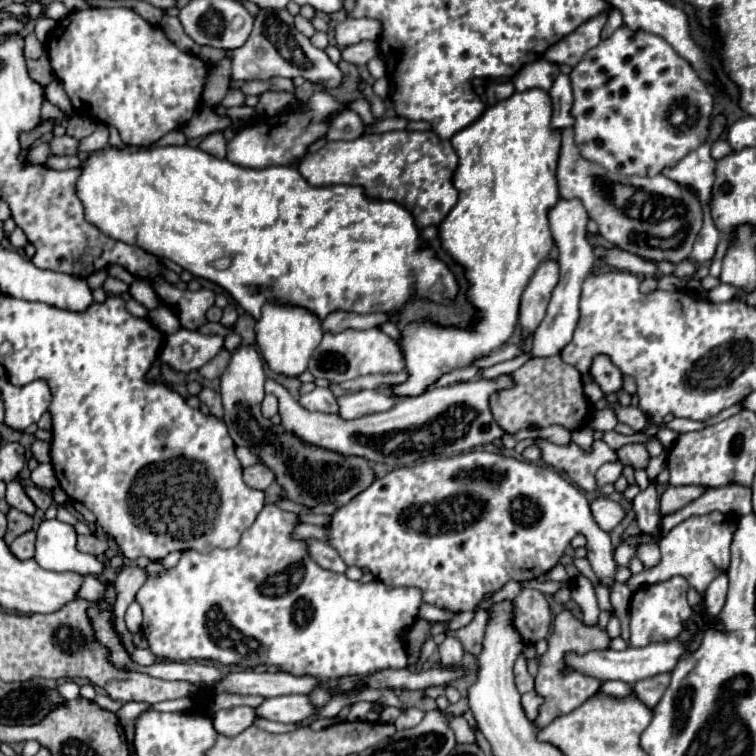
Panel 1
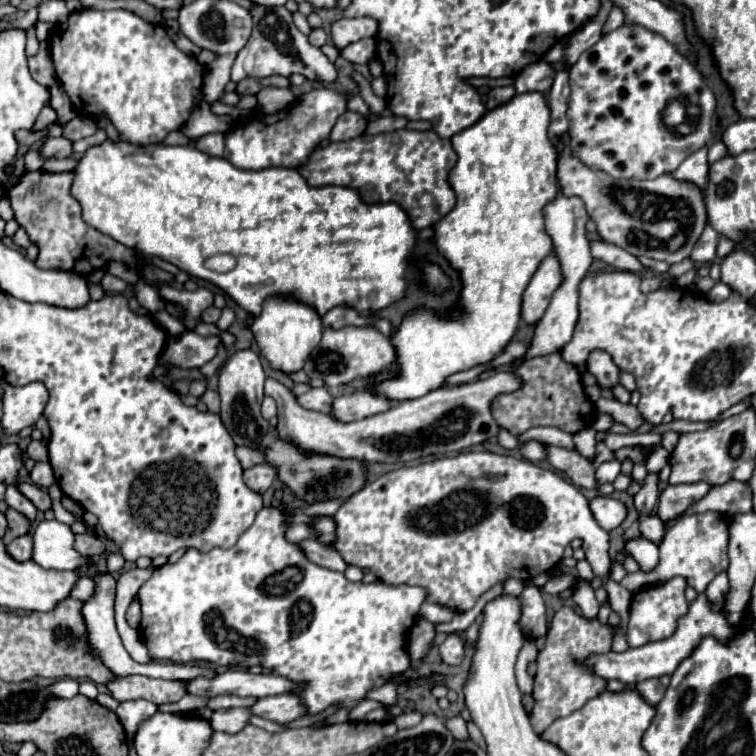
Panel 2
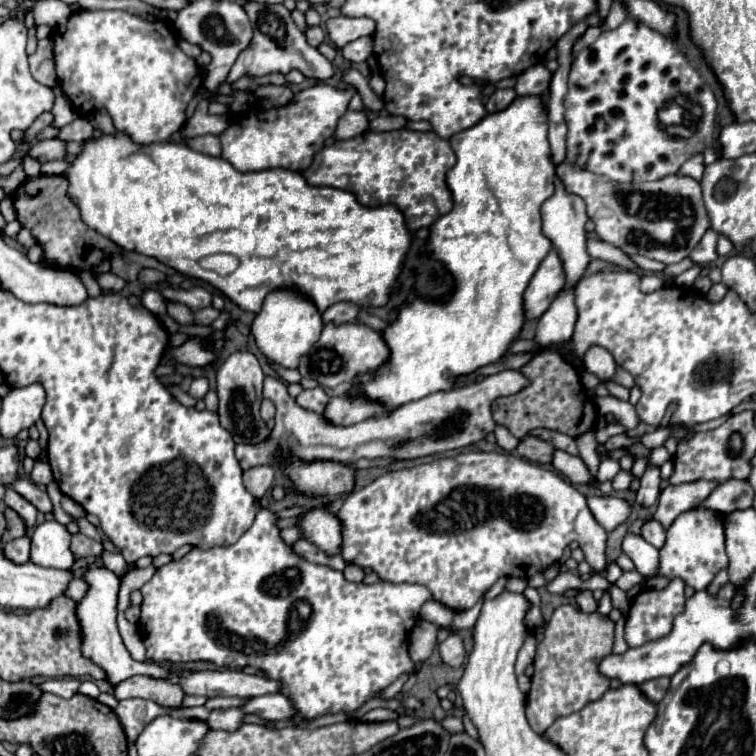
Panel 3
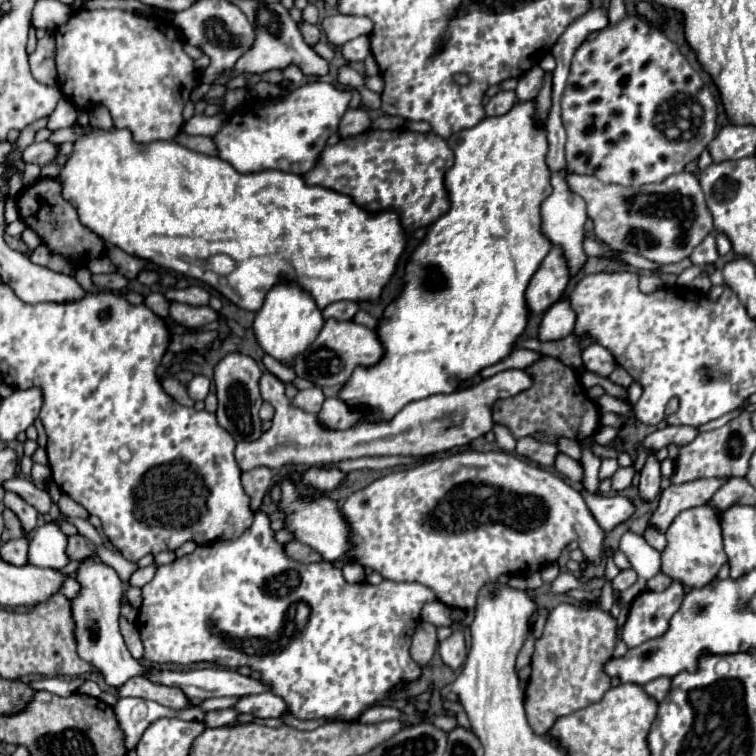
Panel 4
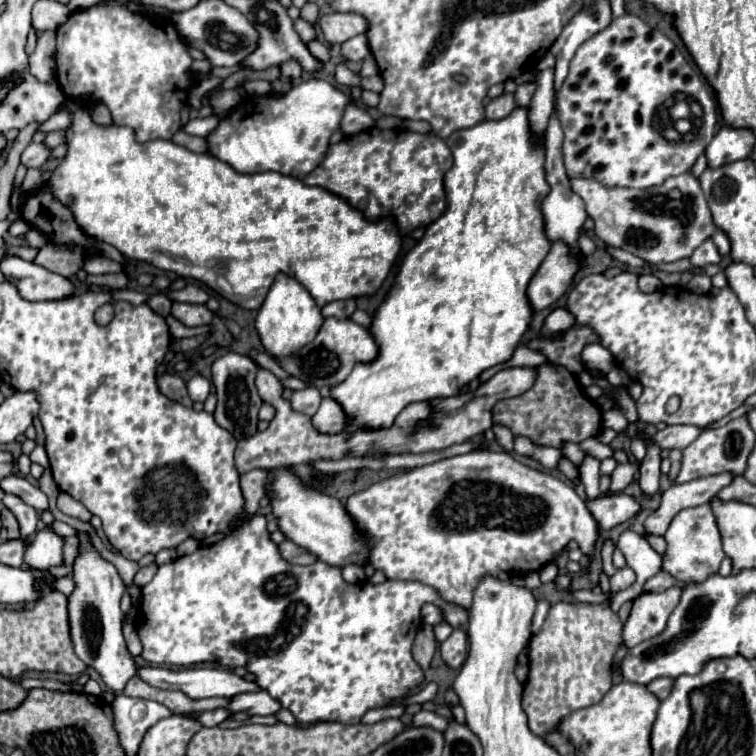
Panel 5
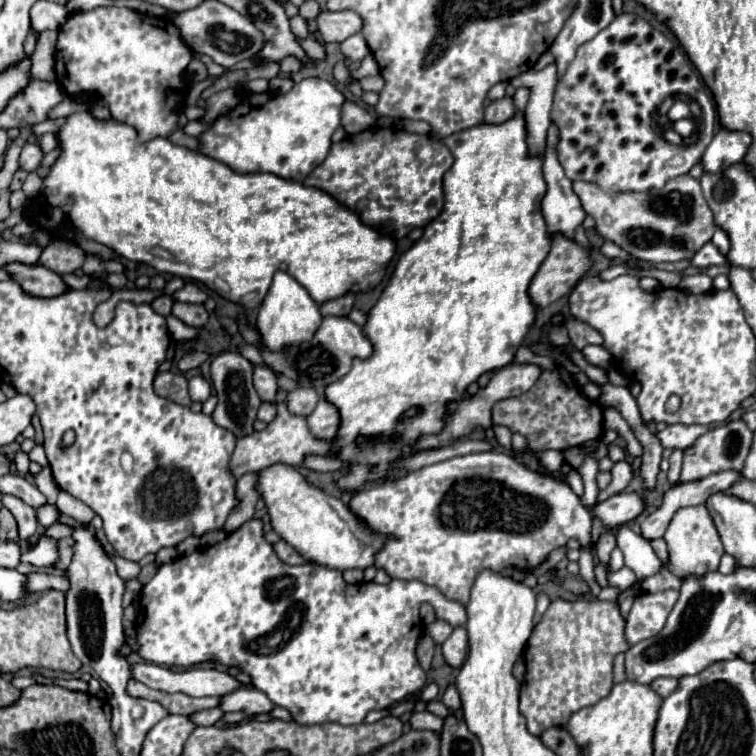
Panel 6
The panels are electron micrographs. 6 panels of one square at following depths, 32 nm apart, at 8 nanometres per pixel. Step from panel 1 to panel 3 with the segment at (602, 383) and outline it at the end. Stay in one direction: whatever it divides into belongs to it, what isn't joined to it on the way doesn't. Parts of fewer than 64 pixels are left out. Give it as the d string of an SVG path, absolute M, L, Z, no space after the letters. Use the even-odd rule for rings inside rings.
M590 348L584 356L584 368L598 376L600 382L612 382L616 376L616 362L608 350Z

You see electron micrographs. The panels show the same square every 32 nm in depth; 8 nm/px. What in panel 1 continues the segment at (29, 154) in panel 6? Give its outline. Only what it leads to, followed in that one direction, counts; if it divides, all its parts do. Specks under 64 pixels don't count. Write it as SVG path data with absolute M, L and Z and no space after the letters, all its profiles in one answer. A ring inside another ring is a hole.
M56 136L52 140L52 154L78 154L78 146L80 146L80 140L74 138L74 136Z

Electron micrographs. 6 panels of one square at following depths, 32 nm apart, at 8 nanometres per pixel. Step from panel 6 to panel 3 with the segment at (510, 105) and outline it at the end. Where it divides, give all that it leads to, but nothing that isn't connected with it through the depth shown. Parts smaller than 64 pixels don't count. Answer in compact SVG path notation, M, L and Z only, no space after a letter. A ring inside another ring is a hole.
M498 88L486 102L486 110L488 112L496 112L496 108L504 108L504 104L508 104L508 100L512 100L512 96L516 96L514 88Z

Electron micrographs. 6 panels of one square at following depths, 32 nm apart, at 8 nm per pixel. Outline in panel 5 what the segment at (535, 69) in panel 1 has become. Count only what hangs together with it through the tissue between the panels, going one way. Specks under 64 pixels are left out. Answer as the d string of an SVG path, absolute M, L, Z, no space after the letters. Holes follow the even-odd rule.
M528 80L528 82L522 82L518 88L516 88L516 104L528 104L530 98L534 96L536 92L536 80Z

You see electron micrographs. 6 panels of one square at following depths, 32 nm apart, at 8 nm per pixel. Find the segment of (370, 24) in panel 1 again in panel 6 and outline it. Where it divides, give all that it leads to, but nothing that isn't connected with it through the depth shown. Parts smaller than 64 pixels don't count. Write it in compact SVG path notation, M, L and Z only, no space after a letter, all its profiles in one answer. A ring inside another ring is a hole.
M320 12L316 24L324 42L344 42L362 32L364 20L356 12Z

